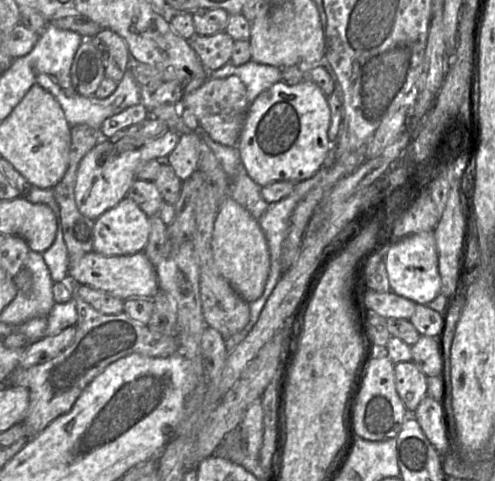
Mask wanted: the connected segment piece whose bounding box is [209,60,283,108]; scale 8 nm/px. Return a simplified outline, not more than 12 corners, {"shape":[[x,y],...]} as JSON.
{"shape":[[250,60],[231,62],[211,78],[238,76],[248,108],[264,90],[283,80],[282,69]]}

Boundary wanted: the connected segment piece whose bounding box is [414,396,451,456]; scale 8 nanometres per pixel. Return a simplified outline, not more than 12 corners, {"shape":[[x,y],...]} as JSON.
{"shape":[[425,396],[414,411],[422,431],[443,456],[451,442],[441,404]]}

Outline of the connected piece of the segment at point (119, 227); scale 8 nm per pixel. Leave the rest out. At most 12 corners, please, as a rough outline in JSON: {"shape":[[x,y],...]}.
{"shape":[[129,197],[94,223],[93,250],[144,251],[150,218]]}

